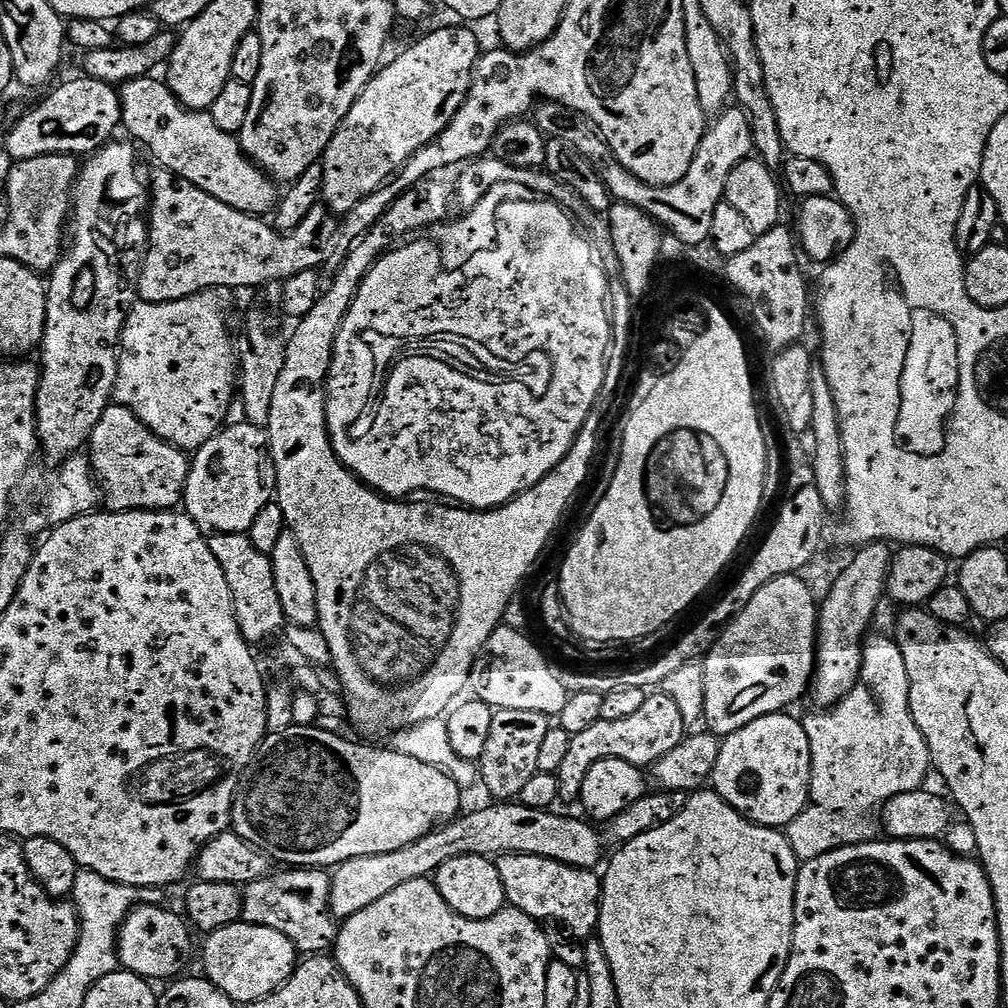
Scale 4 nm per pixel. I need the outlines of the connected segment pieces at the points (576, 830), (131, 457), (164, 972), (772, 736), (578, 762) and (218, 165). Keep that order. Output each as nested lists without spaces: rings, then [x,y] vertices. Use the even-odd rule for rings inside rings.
[[[492,802],[489,805],[489,808],[480,808],[477,812],[465,811],[457,815],[455,820],[418,838],[418,842],[402,846],[402,850],[354,858],[339,865],[330,876],[332,889],[328,906],[333,917],[340,922],[346,921],[358,914],[358,910],[366,910],[366,906],[378,902],[378,898],[386,898],[386,894],[398,890],[398,886],[431,877],[443,864],[459,856],[537,856],[575,868],[592,870],[597,867],[602,836],[599,831],[595,832],[591,823],[555,816],[557,813],[552,810],[543,812],[527,808],[519,802]]]
[[[111,403],[98,418],[86,445],[92,471],[102,489],[102,504],[110,512],[172,510],[184,499],[189,453],[155,436],[124,404]]]
[[[142,904],[133,907],[119,930],[119,963],[149,982],[168,982],[179,977],[192,956],[192,936],[187,927],[184,916],[175,916],[164,906]]]
[[[787,711],[766,714],[762,718],[754,718],[742,730],[723,737],[720,740],[718,762],[714,762],[714,770],[710,781],[711,787],[734,810],[738,810],[747,820],[760,824],[764,828],[777,830],[787,829],[790,822],[798,818],[808,805],[808,791],[812,781],[812,759],[810,758],[810,738],[806,738],[806,730],[799,719],[788,716]]]
[[[662,690],[648,694],[642,706],[626,718],[594,722],[594,726],[572,737],[570,751],[566,753],[562,766],[555,772],[560,791],[559,803],[575,805],[579,801],[583,779],[586,778],[587,771],[600,759],[622,759],[623,762],[648,770],[659,760],[666,758],[666,754],[674,750],[674,746],[682,743],[685,735],[686,729],[678,705],[674,703],[674,698],[670,698]]]
[[[155,75],[143,76],[119,89],[123,131],[128,131],[137,145],[145,144],[161,169],[198,186],[198,190],[206,190],[234,210],[267,217],[278,200],[272,177],[245,155],[233,133],[218,130],[211,111],[185,108],[167,83],[156,79]]]

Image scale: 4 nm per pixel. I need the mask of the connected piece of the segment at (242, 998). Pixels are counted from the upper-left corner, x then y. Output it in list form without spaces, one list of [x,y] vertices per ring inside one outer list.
[[[237,922],[219,928],[205,940],[208,941],[204,944],[203,975],[218,990],[222,990],[222,994],[229,996],[236,1006],[247,1006],[250,1002],[274,994],[274,990],[290,979],[298,963],[298,953],[290,938],[266,926]]]

